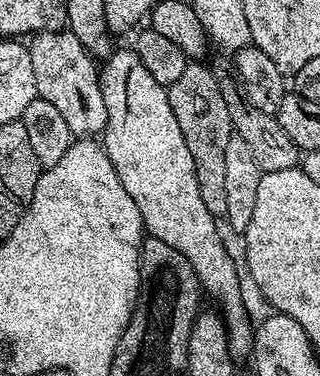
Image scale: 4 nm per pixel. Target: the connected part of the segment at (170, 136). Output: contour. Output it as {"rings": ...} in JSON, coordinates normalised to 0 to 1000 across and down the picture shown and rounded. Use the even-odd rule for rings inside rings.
{"rings":[[[416,130],[359,133],[316,170],[313,207],[325,290],[338,290],[325,388],[363,449],[363,471],[375,471],[375,492],[400,503],[400,524],[438,556],[447,606],[478,633],[538,652],[538,662],[588,684],[634,777],[647,787],[681,785],[678,814],[706,851],[719,941],[778,947],[794,920],[797,862],[781,859],[756,798],[756,742],[681,617],[684,585],[650,566],[650,545],[638,545],[638,524],[625,519],[613,439],[600,407],[588,407],[588,375],[563,354],[550,301],[538,301],[528,239],[450,184],[450,162],[438,162]]]}

